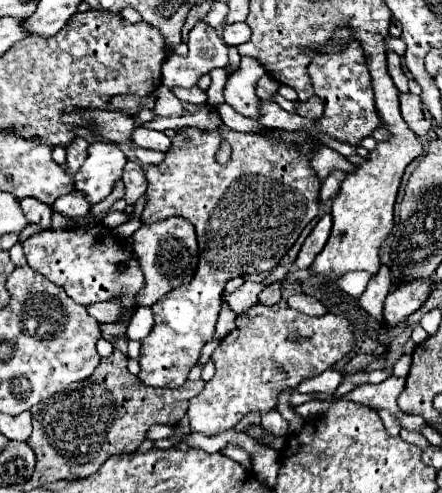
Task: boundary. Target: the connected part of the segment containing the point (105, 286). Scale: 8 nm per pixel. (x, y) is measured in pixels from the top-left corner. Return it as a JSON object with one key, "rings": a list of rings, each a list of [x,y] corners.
{"rings":[[[96,224],[92,228],[70,228],[66,230],[44,230],[30,236],[24,244],[28,266],[46,276],[56,286],[64,288],[70,298],[82,306],[90,306],[102,300],[120,300],[130,312],[136,310],[134,294],[142,288],[142,270],[124,242],[112,234],[112,230]]]}

